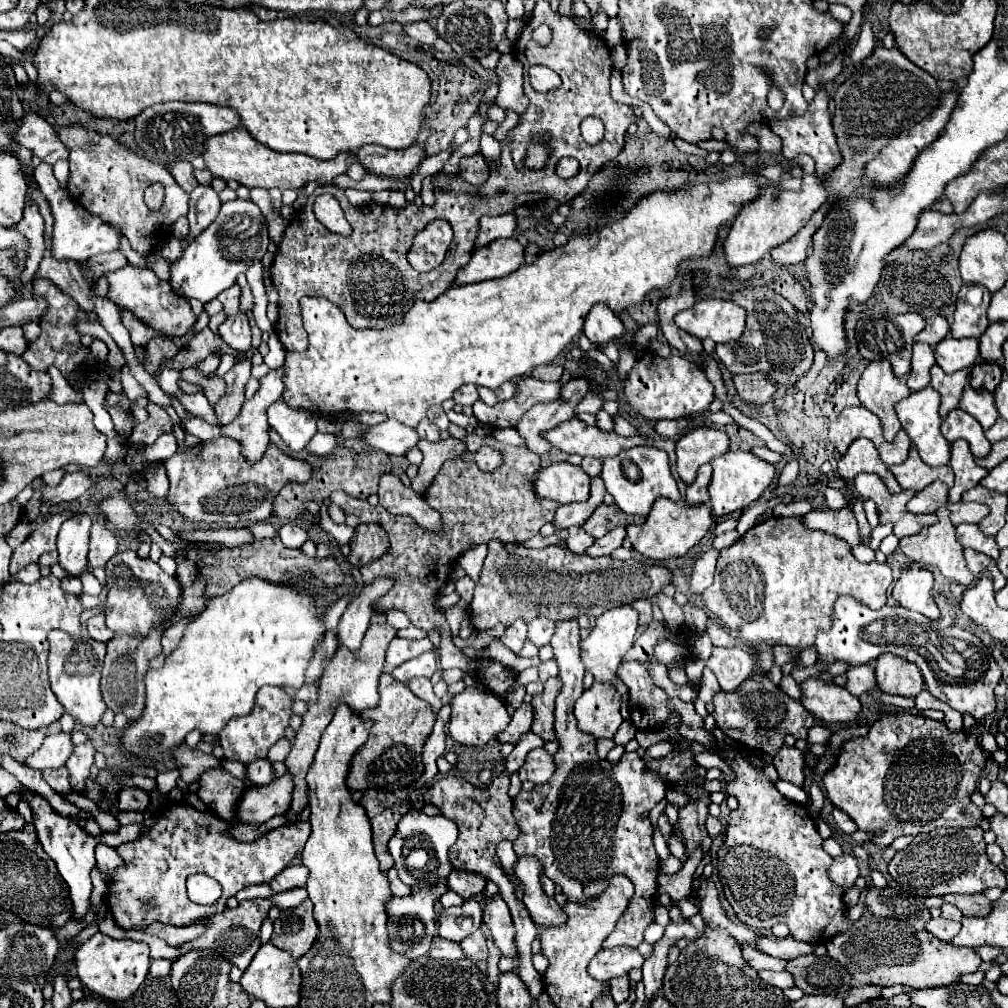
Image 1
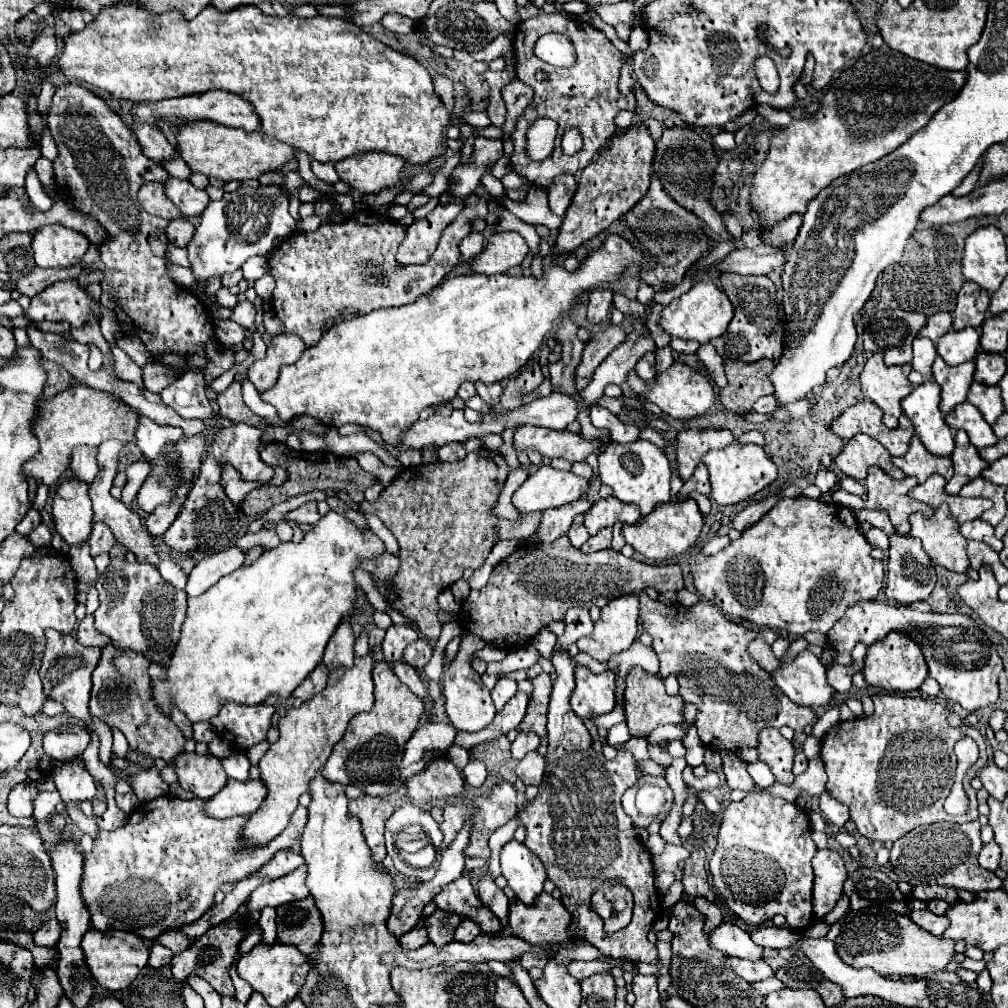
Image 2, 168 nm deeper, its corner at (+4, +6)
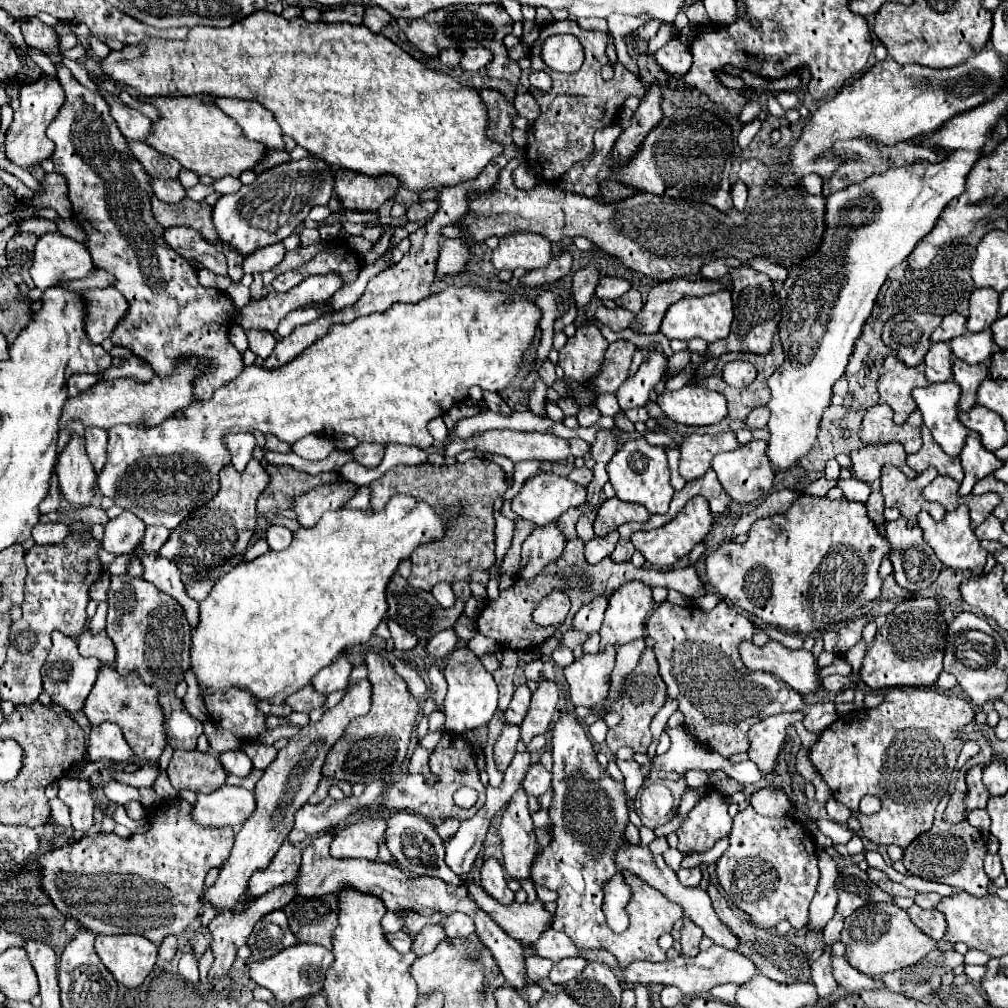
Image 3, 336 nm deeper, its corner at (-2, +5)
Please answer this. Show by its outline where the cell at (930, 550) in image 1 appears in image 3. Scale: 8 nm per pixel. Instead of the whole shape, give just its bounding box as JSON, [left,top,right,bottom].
[918,505,986,575]

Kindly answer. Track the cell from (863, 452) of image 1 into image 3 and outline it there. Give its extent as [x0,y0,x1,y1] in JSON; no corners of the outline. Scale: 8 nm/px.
[852,443,918,483]

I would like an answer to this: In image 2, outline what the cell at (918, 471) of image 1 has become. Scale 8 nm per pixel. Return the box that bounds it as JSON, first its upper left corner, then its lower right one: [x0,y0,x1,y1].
[892,436,952,484]

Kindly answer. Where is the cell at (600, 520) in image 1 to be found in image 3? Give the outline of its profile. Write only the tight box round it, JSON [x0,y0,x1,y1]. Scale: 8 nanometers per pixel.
[594,497,650,537]

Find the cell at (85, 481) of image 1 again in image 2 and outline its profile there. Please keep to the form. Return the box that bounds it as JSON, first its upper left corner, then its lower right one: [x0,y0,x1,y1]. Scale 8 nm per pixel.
[72,446,96,482]

